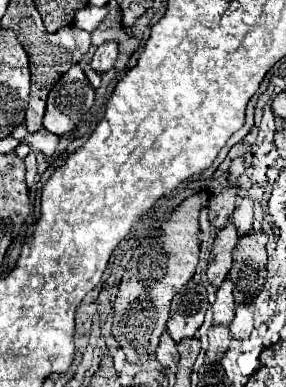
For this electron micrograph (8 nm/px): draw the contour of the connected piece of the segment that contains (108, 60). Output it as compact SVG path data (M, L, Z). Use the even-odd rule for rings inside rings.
M104 41L104 43L96 49L90 65L92 65L98 73L104 73L104 71L108 71L108 69L114 65L116 55L118 55L118 45L116 45L116 41Z

